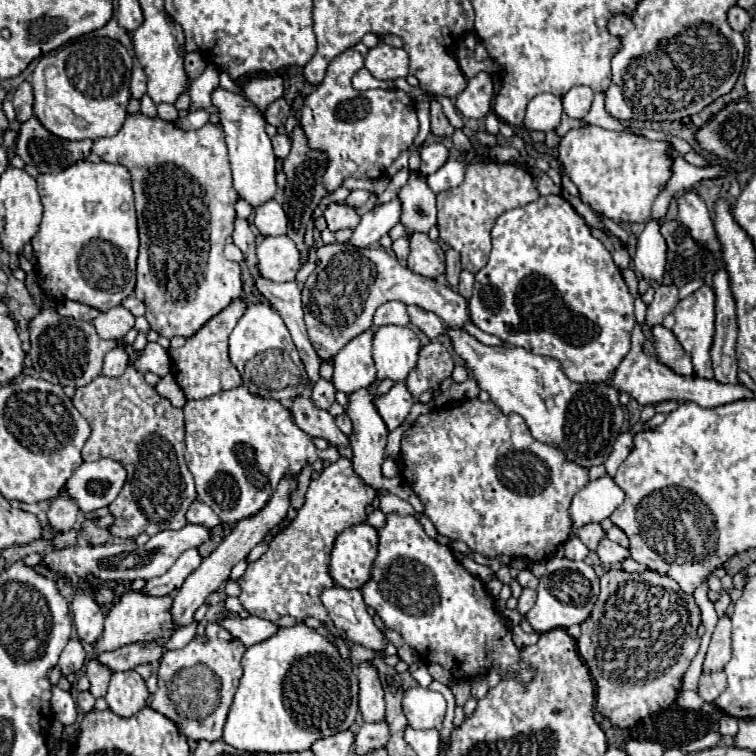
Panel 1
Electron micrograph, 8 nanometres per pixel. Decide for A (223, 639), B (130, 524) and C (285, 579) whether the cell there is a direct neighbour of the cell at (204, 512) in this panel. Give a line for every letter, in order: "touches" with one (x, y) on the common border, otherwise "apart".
A: apart
B: touches (187, 510)
C: apart

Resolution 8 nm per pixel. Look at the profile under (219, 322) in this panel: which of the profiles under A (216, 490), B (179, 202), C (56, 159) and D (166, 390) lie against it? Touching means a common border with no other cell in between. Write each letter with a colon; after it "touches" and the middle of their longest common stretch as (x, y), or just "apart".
A: touches (215, 394)
B: touches (211, 317)
C: apart
D: touches (179, 385)

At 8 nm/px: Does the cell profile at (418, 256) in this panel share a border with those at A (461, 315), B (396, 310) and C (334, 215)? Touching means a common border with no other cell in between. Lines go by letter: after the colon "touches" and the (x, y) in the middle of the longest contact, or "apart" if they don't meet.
A: touches (419, 273)
B: apart
C: apart

